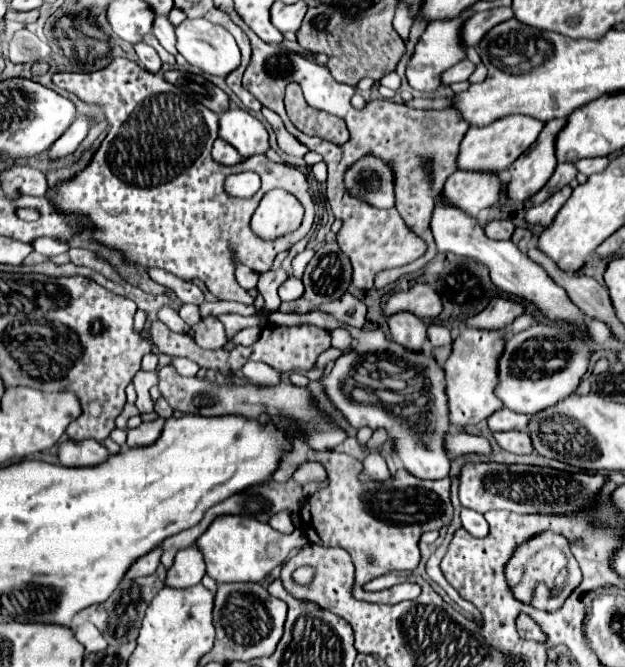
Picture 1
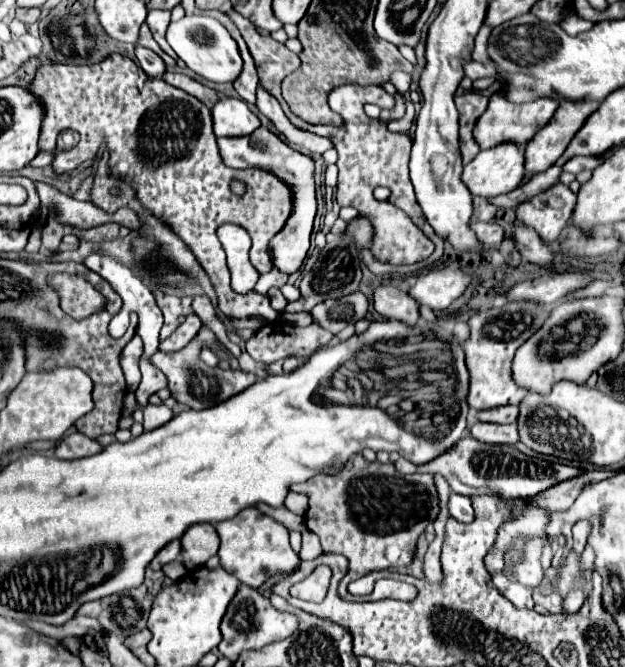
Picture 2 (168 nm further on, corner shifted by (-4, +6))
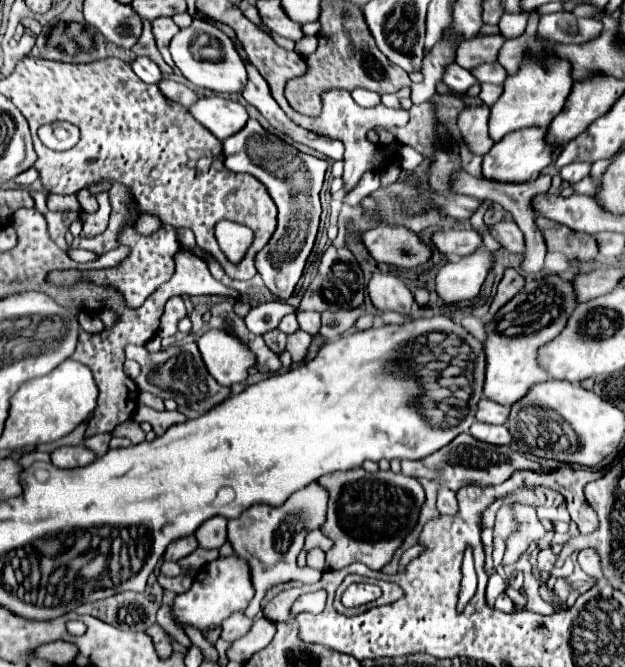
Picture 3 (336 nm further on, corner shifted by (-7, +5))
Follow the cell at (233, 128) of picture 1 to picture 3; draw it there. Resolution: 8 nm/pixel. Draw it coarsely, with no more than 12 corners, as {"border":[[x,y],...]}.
{"border":[[200,97],[190,113],[220,141],[248,123],[244,105]]}

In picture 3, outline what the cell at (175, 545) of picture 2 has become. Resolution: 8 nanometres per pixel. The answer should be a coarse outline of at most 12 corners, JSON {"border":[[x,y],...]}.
{"border":[[194,535],[172,543],[164,561],[178,561],[190,555],[198,543]]}

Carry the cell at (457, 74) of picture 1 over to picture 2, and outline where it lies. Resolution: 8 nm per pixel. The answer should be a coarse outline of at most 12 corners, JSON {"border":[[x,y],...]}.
{"border":[[469,62],[465,76],[471,80],[495,78],[497,70],[493,62]]}

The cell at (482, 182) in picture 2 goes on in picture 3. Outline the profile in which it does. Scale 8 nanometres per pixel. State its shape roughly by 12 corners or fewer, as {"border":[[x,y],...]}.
{"border":[[546,129],[508,133],[484,155],[482,177],[526,183],[552,159]]}

